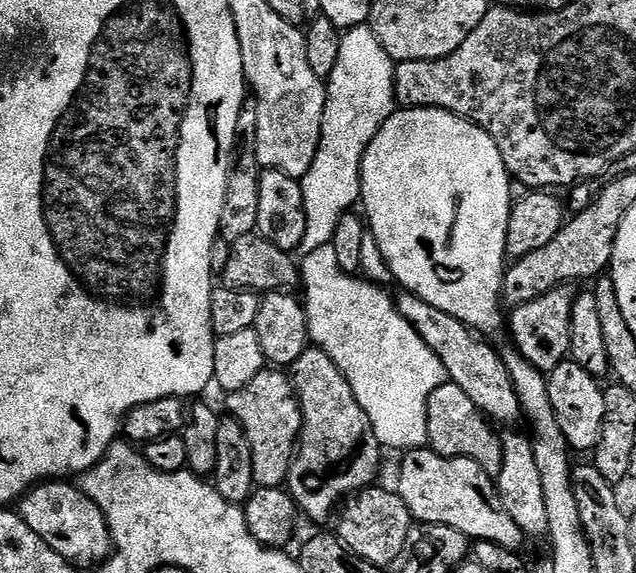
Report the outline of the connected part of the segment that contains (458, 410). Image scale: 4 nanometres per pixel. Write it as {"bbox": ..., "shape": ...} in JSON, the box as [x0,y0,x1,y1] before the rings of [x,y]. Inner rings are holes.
{"bbox":[427,381,503,477],"shape":[[[446,381],[435,393],[431,393],[427,405],[428,446],[448,459],[463,457],[478,463],[488,475],[496,477],[503,465],[501,439],[492,431],[490,420],[474,405],[471,397],[459,389],[459,385]]]}

